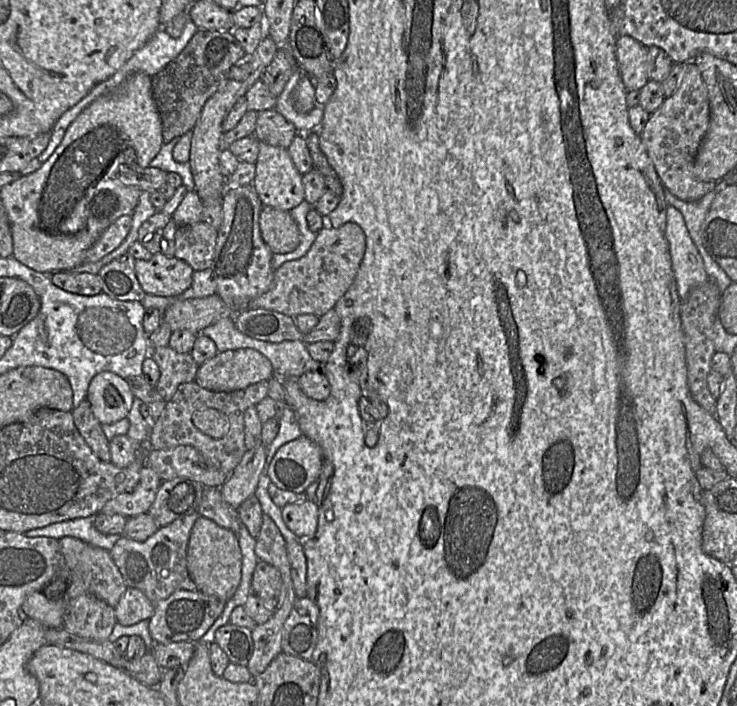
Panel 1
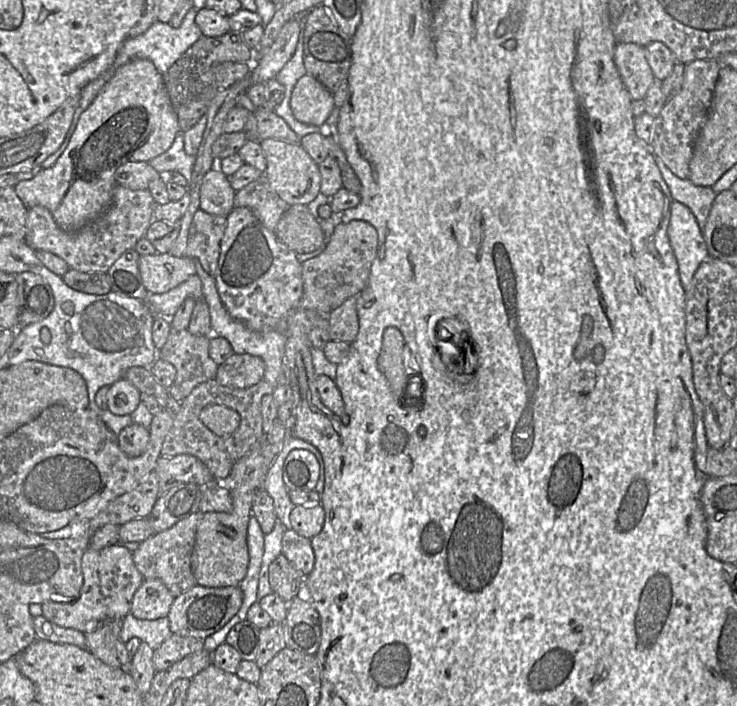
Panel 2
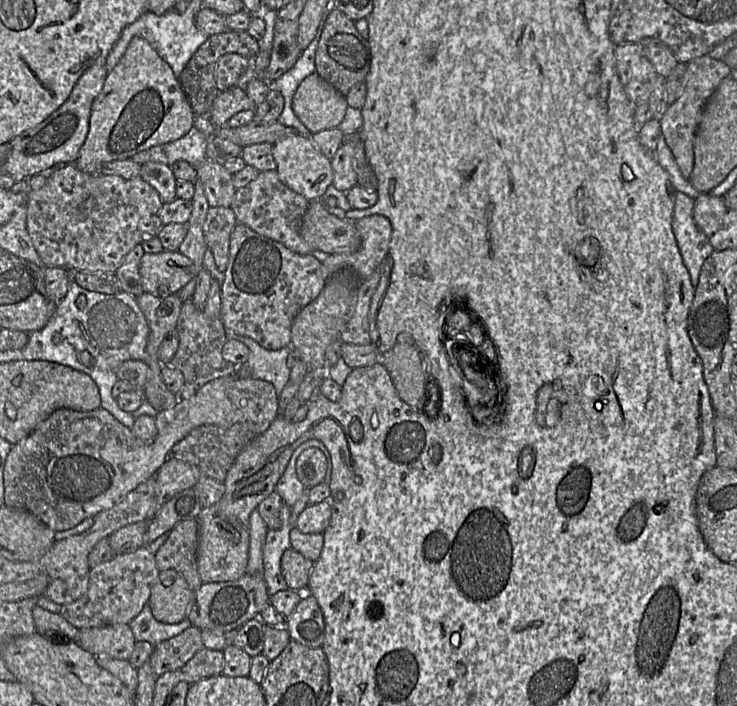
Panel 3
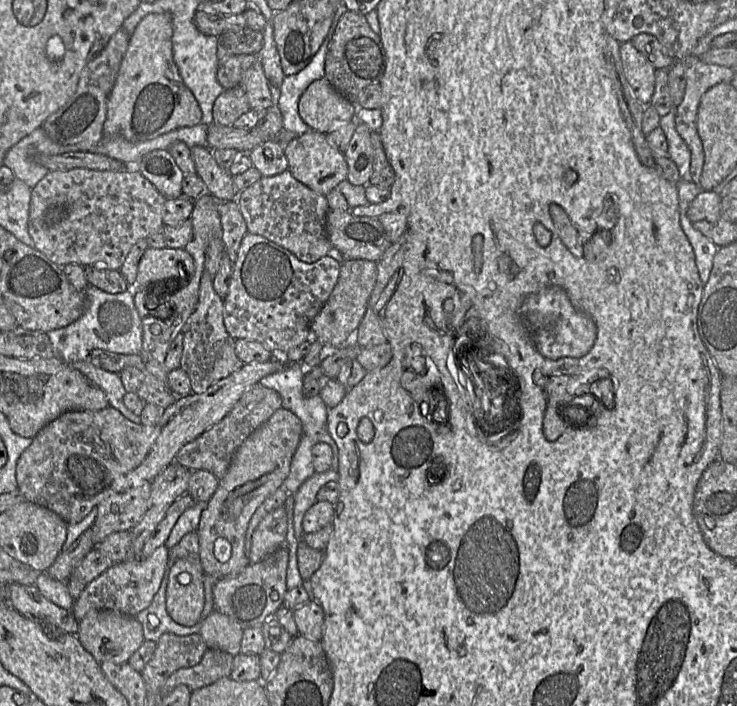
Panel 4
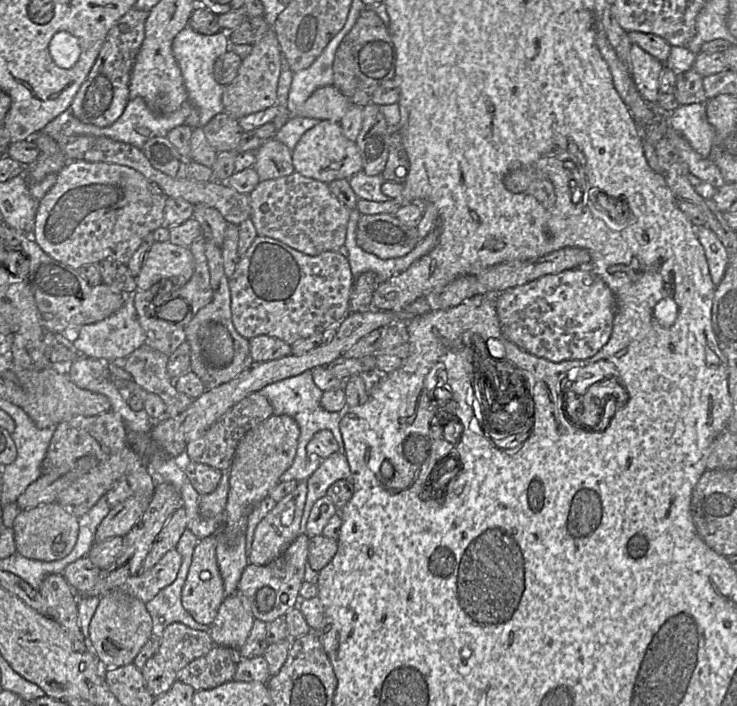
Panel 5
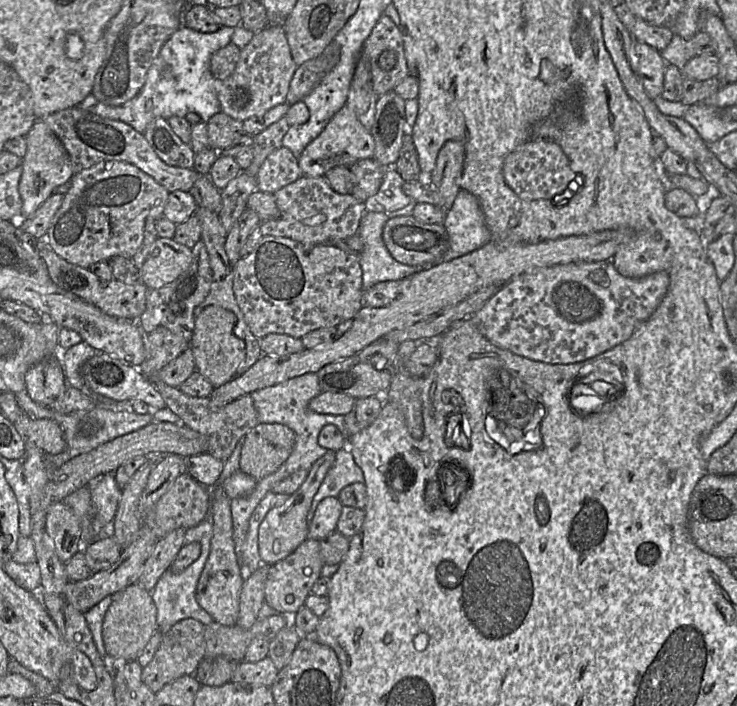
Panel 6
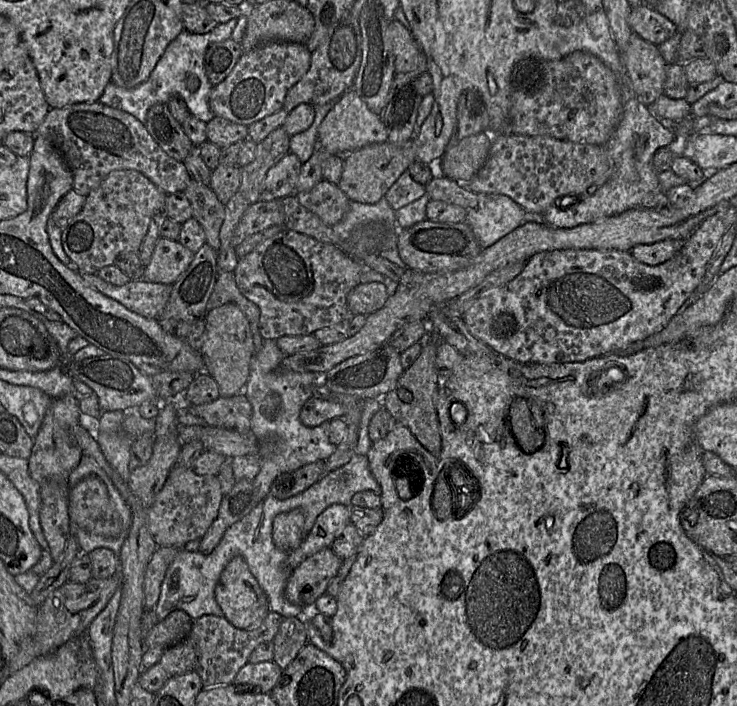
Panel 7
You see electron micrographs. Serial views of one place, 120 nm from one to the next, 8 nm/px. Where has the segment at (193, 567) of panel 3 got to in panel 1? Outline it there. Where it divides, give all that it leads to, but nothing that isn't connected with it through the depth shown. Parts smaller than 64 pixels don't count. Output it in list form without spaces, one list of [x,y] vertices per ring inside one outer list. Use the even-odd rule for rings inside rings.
[[[193,513],[159,527],[143,542],[121,535],[109,553],[127,587],[142,591],[154,605],[179,590],[198,591],[189,575],[186,556],[190,533],[199,517]]]

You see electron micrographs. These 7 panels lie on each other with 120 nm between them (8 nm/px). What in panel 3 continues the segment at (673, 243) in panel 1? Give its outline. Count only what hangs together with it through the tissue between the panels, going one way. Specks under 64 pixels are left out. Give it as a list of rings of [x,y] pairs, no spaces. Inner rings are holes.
[[[675,193],[672,231],[691,283],[695,287],[699,281],[701,267],[714,249],[694,221],[694,203],[695,199],[686,194]]]

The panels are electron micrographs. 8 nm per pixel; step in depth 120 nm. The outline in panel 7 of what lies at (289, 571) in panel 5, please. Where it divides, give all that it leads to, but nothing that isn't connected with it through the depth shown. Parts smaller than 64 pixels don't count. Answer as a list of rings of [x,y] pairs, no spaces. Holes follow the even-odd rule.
[[[330,548],[307,557],[291,571],[285,587],[286,599],[301,608],[314,608],[315,601],[326,594],[328,584],[337,576],[342,563],[343,561]]]

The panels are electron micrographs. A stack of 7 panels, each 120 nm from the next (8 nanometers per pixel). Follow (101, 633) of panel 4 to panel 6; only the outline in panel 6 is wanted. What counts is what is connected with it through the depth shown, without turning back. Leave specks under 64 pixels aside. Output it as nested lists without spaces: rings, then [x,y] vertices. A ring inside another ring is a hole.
[[[138,583],[112,596],[103,620],[102,638],[108,659],[112,662],[135,661],[144,650],[152,635],[158,631],[156,607],[150,592]]]

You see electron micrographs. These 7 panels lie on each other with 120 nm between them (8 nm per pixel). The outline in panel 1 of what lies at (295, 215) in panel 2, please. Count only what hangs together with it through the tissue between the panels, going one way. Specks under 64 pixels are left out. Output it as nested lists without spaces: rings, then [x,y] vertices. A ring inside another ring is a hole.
[[[263,206],[259,225],[261,236],[272,253],[288,253],[300,242],[298,225],[289,211]]]

